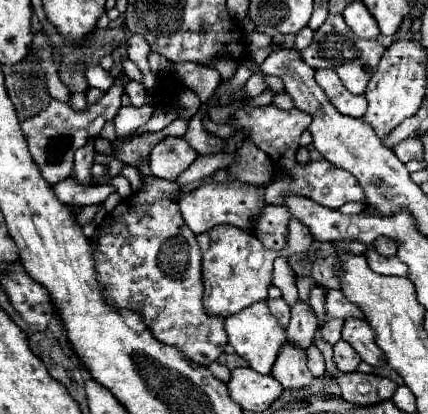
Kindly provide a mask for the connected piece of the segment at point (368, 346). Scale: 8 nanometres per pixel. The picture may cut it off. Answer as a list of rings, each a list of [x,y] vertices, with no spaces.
[[[345,318],[341,338],[345,342],[349,342],[357,350],[357,354],[361,356],[363,362],[367,362],[371,366],[385,364],[383,350],[375,344],[375,334],[371,332],[371,328],[369,328],[369,324],[365,320],[361,320],[361,318]]]

